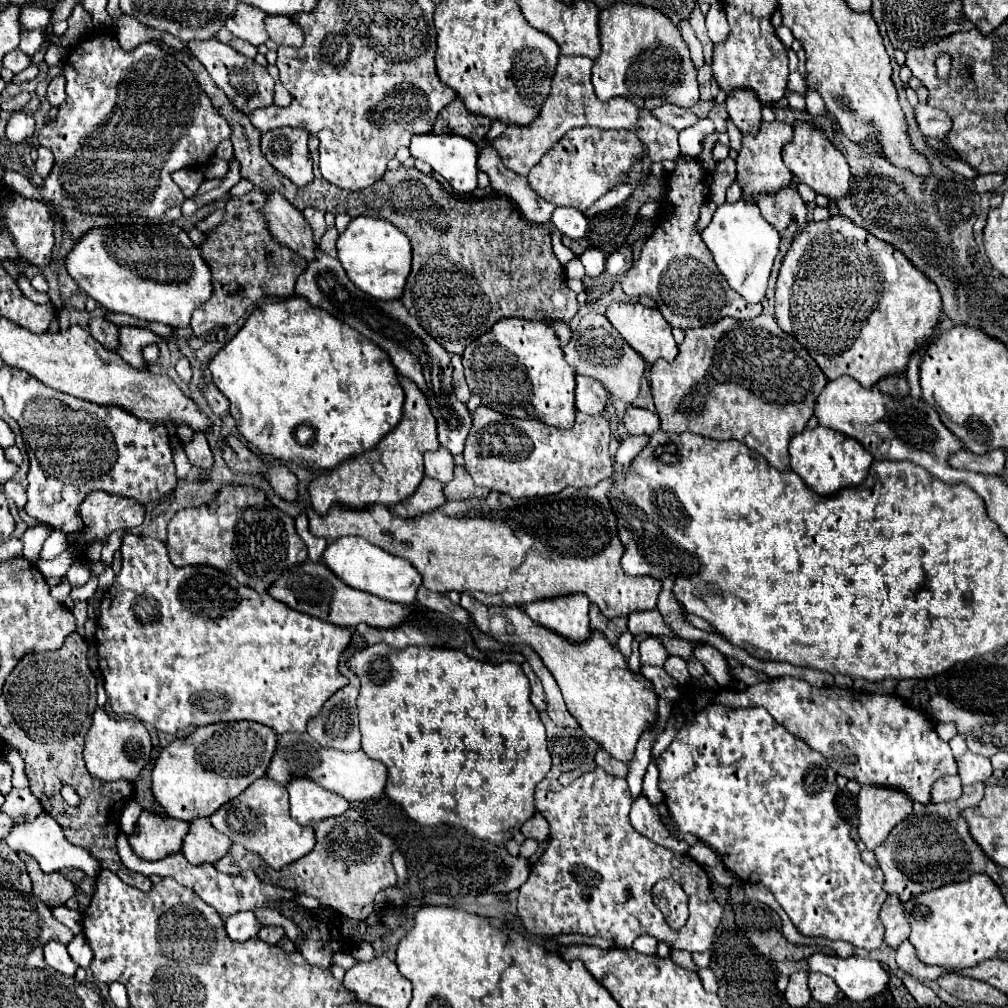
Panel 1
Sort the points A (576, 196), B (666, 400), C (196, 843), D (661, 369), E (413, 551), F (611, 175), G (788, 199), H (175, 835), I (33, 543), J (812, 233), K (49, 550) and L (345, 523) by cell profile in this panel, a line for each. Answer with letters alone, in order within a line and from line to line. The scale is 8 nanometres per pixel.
A F
B D
C
E L
G
H
I
J
K

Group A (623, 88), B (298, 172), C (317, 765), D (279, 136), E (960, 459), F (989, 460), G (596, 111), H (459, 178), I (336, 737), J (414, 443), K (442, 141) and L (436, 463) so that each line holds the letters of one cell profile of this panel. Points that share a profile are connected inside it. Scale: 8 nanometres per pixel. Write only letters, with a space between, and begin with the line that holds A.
A
B D
C
E F
G
H K
I
J
L

